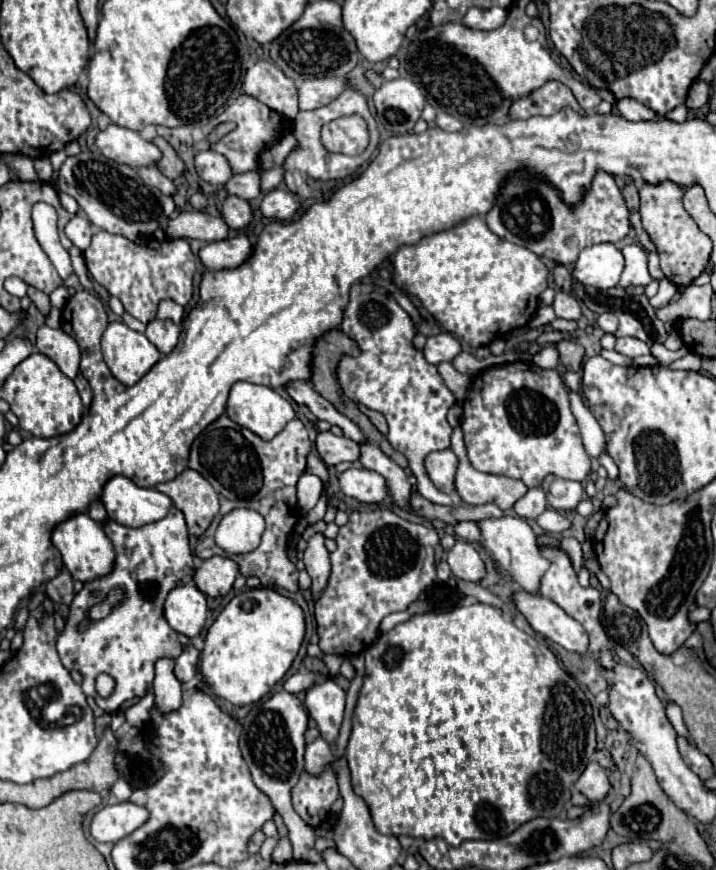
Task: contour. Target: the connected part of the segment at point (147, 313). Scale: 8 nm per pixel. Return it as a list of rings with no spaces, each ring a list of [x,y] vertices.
[[[98,231],[92,237],[90,247],[84,251],[86,267],[92,277],[114,297],[118,297],[124,309],[142,323],[148,323],[156,315],[156,307],[162,299],[172,299],[178,305],[186,305],[192,299],[192,279],[196,271],[196,255],[184,239],[158,241],[152,239],[152,247],[146,243],[134,243],[122,235],[110,235]]]

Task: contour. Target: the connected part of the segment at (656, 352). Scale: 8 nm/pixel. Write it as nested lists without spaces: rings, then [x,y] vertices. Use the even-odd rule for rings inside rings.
[[[654,343],[654,345],[652,345],[652,355],[654,355],[662,365],[670,365],[672,361],[676,361],[676,359],[684,357],[686,353],[688,353],[688,349],[686,349],[686,347],[682,347],[680,351],[668,351],[662,343]]]

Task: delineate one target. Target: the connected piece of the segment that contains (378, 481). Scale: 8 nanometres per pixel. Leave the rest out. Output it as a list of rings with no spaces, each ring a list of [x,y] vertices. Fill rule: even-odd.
[[[352,467],[338,475],[340,489],[362,503],[380,503],[388,495],[386,479],[370,469]]]

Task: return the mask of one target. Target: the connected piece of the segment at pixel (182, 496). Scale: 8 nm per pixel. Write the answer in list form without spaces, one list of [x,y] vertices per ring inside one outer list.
[[[194,469],[182,471],[182,475],[172,481],[158,483],[156,489],[168,495],[184,513],[190,535],[200,537],[218,513],[220,505],[214,487]]]

